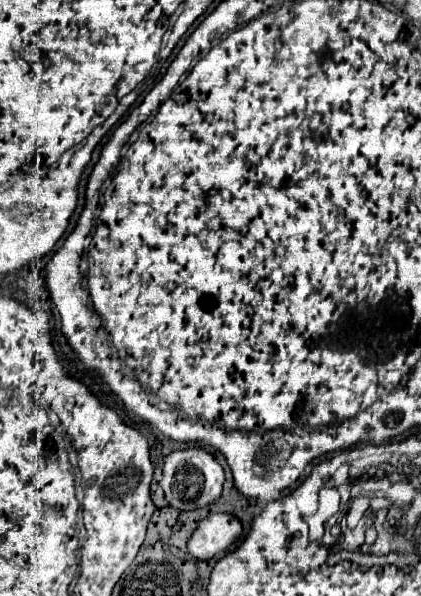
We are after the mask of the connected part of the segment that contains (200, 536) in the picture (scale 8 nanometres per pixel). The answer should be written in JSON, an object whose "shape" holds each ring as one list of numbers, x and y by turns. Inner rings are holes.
{"shape":[[215,512,199,520,187,542,187,548,195,558,209,560,217,552,229,548,241,536,241,530,241,522,233,514]]}

